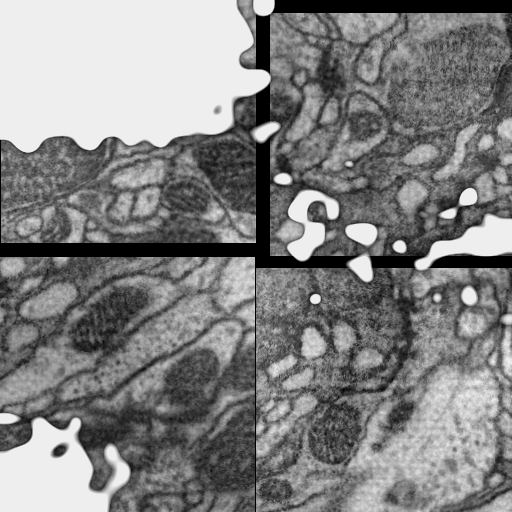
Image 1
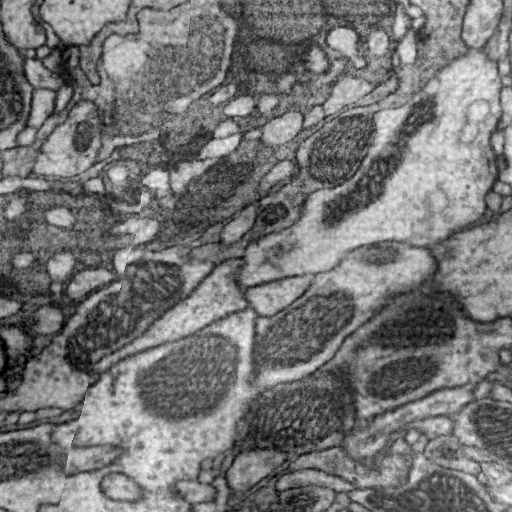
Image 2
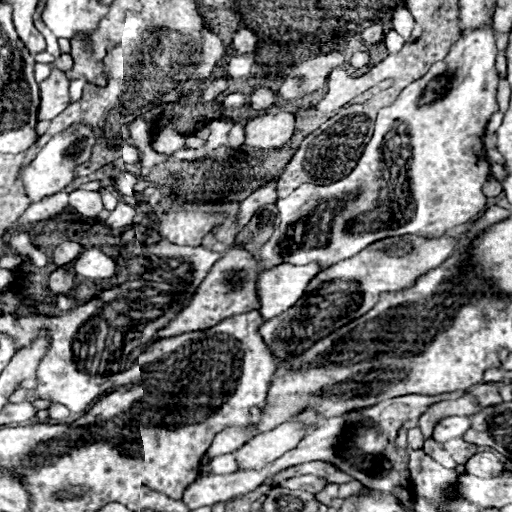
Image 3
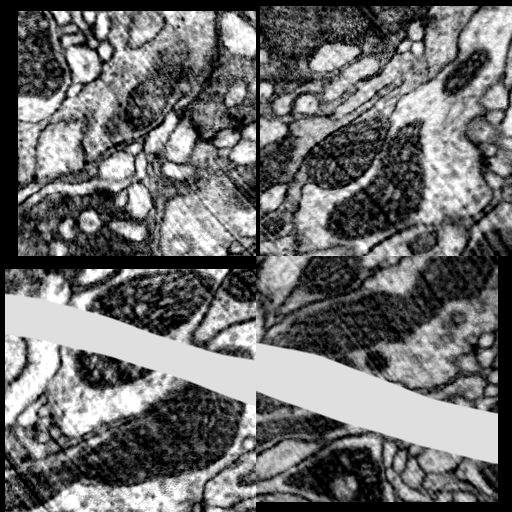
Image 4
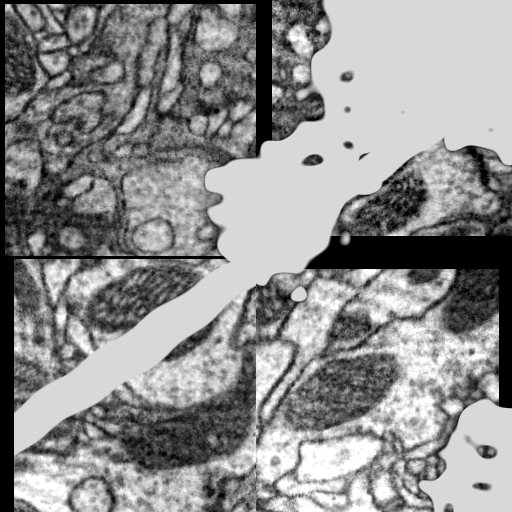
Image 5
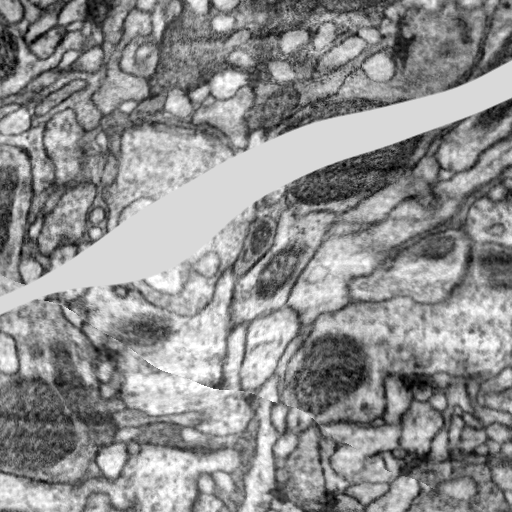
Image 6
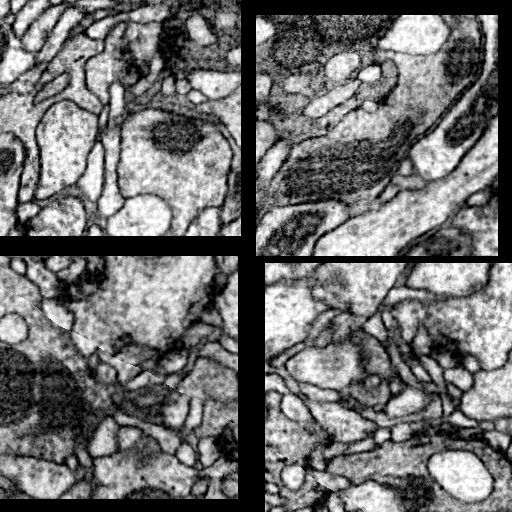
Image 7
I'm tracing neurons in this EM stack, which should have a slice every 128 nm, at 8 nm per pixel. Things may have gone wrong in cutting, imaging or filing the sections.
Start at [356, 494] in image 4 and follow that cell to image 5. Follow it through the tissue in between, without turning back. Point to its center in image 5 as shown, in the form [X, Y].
[382, 484]

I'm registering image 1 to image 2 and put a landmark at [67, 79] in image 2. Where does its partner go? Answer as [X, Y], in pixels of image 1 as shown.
[341, 77]

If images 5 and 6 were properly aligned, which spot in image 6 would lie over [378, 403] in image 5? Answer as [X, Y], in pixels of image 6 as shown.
[372, 388]

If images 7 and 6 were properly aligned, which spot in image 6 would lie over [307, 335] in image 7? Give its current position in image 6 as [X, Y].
[301, 341]

